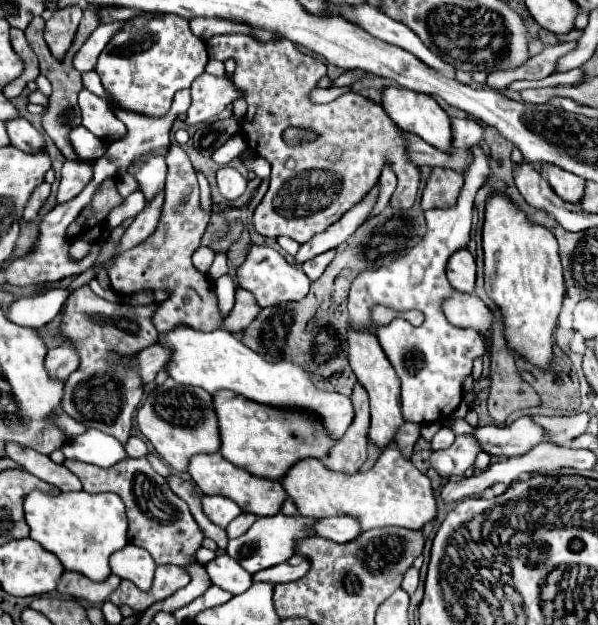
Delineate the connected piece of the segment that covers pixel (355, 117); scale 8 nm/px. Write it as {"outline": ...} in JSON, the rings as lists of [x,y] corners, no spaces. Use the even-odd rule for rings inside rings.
{"outline":[[[222,34],[212,36],[206,44],[210,58],[222,62],[232,58],[236,62],[234,82],[240,90],[246,90],[248,102],[242,134],[248,146],[272,164],[270,188],[254,212],[258,234],[268,238],[288,236],[298,244],[308,242],[362,202],[376,186],[386,164],[394,168],[398,178],[398,188],[390,200],[392,206],[412,208],[422,176],[408,158],[400,130],[380,104],[354,92],[342,94],[330,104],[312,104],[308,92],[316,86],[316,80],[326,76],[326,64],[298,52],[290,40],[260,44],[248,34]],[[286,128],[310,128],[316,138],[290,146],[284,142]]]}

